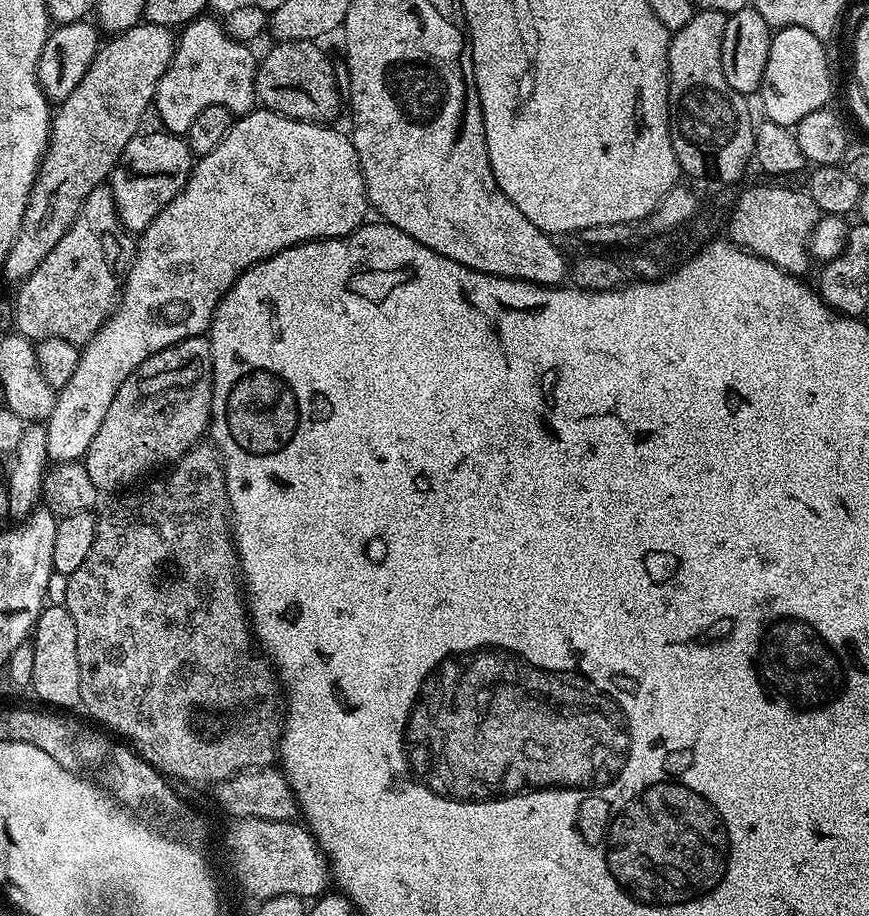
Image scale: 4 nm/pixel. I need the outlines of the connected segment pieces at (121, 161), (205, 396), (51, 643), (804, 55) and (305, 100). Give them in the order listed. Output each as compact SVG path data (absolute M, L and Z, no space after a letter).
M167 130L159 131L145 131L135 136L126 150L122 150L122 158L118 158L110 177L120 224L127 231L129 228L132 234L144 232L146 226L158 218L160 211L183 190L184 183L192 173L194 155L187 139Z
M207 335L202 336L195 336L194 338L186 338L182 342L178 342L174 346L170 346L166 350L158 350L158 354L154 354L150 358L146 358L146 362L142 362L142 366L138 366L131 374L130 378L126 378L126 382L122 382L122 386L118 386L118 394L114 394L114 402L110 402L110 410L106 410L106 418L102 422L102 427L98 429L98 434L94 434L94 442L90 442L90 446L88 447L88 452L84 455L83 458L83 465L84 469L90 474L90 482L94 482L94 486L97 490L101 493L104 492L112 492L115 488L124 488L127 489L129 486L127 484L132 484L135 482L139 476L144 476L147 474L151 468L160 468L165 464L165 466L171 466L176 463L176 461L181 460L186 453L189 452L191 448L195 448L197 444L201 443L205 439L206 433L209 431L210 428L210 421L212 419L212 342L208 339Z
M48 604L42 610L30 639L34 646L34 678L31 691L36 692L37 698L44 703L41 705L51 706L56 710L77 707L80 704L80 687L78 686L78 630L74 630L74 618L70 618L70 614L62 604Z
M786 26L773 31L758 93L767 119L792 128L802 122L806 114L814 114L814 110L829 103L832 72L828 69L828 52L824 48L827 48L825 41L814 38L814 34L810 34L810 30L802 30L802 26Z
M285 40L273 43L273 48L259 61L256 69L256 94L259 103L269 112L287 116L290 120L308 120L312 124L331 125L340 112L342 88L336 85L336 72L328 61L328 56L319 47L319 43L310 40Z

